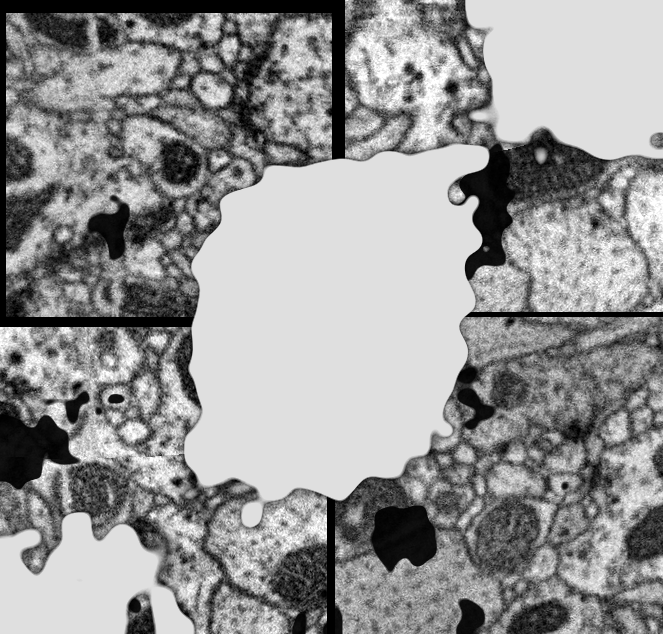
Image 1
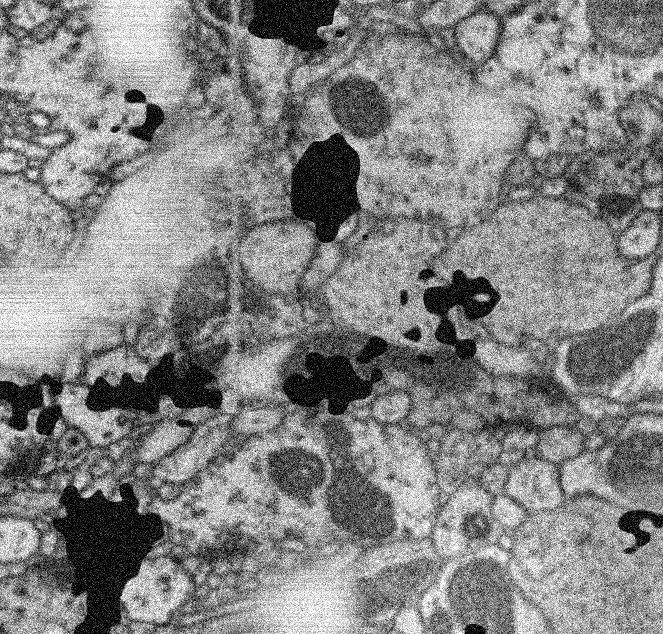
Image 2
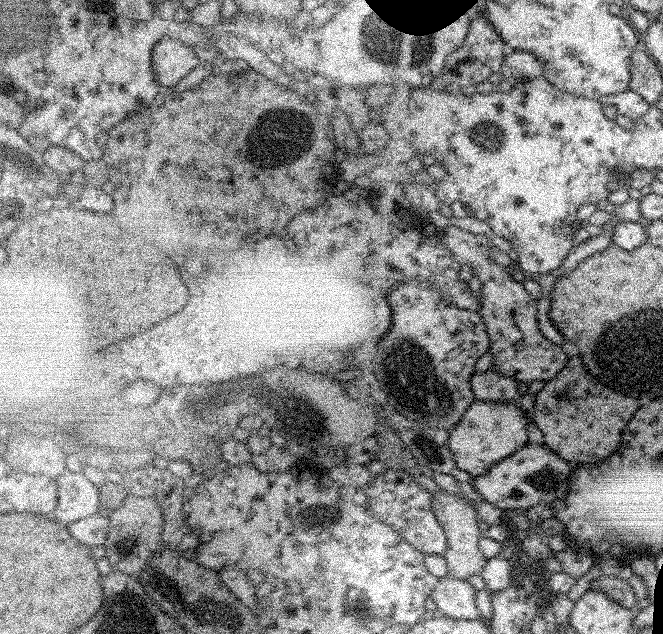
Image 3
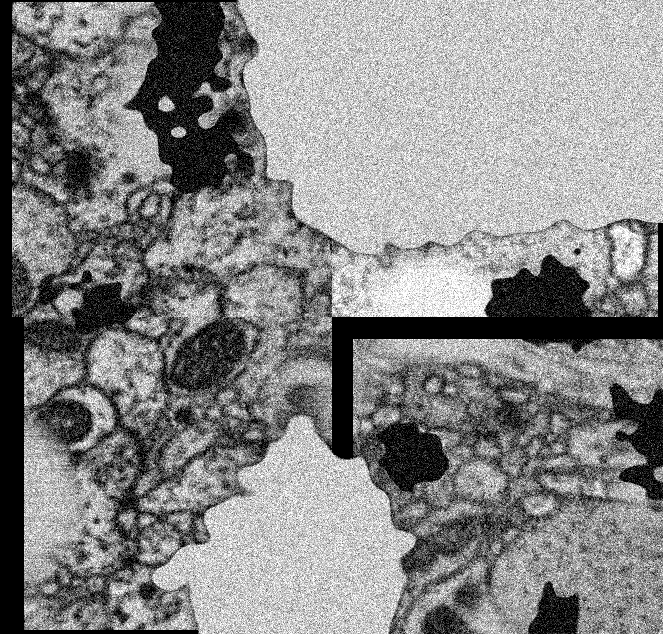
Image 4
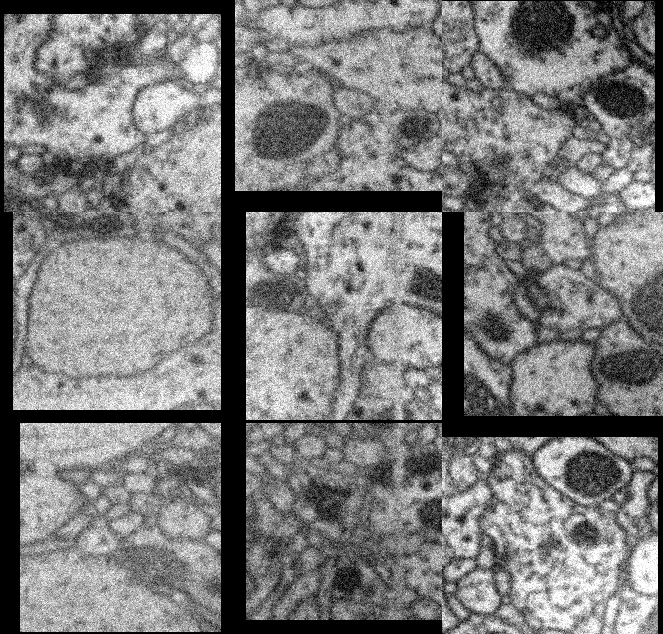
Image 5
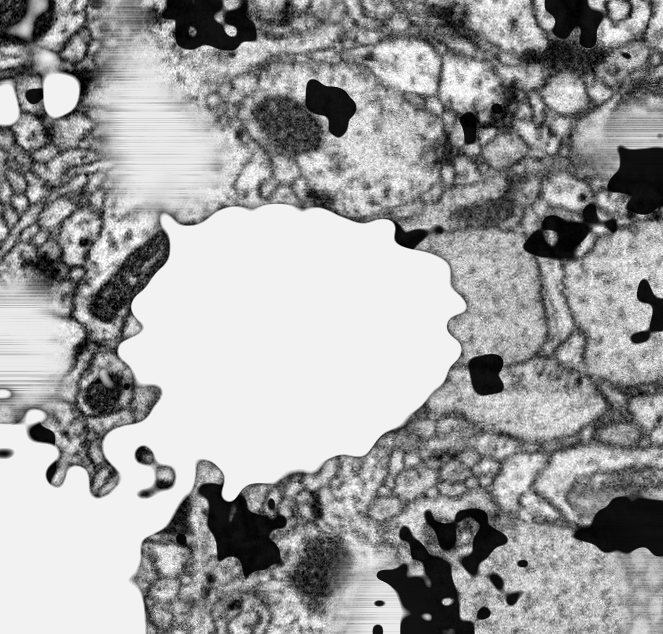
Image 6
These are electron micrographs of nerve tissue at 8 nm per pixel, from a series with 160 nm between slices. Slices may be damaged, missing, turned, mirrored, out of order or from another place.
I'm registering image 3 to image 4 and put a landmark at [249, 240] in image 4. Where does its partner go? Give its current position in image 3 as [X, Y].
[389, 272]

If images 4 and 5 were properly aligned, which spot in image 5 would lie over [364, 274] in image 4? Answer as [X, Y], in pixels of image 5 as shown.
[278, 342]

